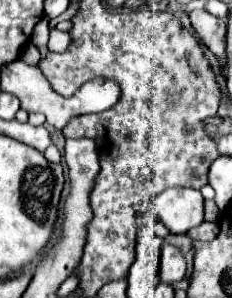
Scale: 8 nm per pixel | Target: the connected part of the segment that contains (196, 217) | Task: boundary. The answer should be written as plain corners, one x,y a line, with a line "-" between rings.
166,189
158,197
152,199
150,209
162,219
162,223
170,229
170,233
188,233
204,221
204,197
196,189

